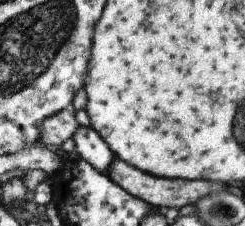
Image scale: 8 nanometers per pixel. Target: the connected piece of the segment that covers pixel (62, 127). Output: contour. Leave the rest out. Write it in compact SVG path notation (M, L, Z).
M70 107L48 116L40 126L39 144L53 149L59 148L62 142L72 138L72 134L78 130L76 114Z

